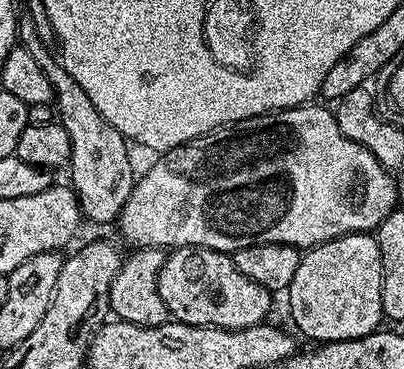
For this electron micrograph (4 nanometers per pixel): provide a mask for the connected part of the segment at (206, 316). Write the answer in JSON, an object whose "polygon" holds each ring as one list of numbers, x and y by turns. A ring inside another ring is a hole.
{"polygon":[[176,248,167,255,158,279,160,298,180,324,205,328,247,328,263,323,270,312,272,294,236,270,233,255,211,248]]}

